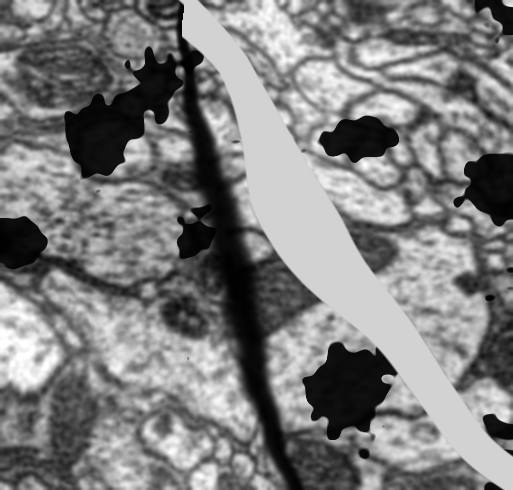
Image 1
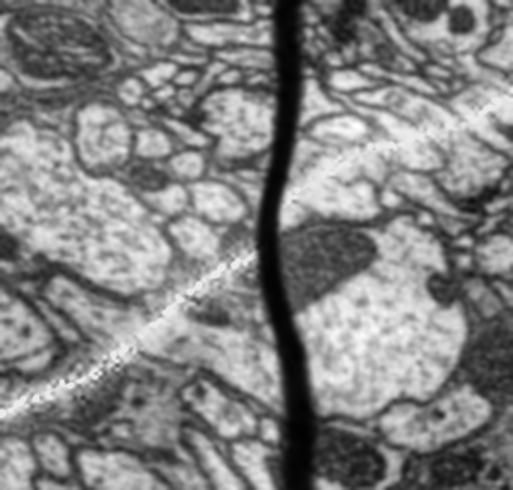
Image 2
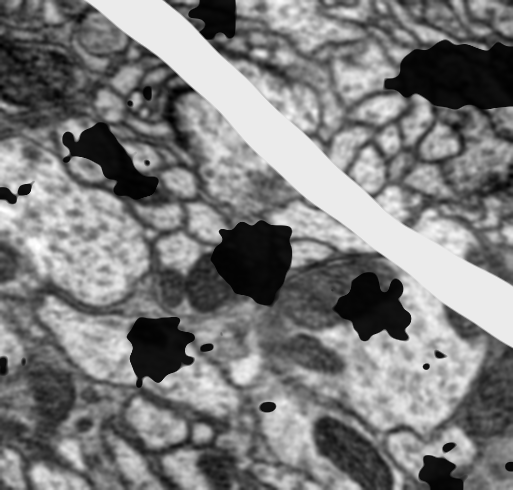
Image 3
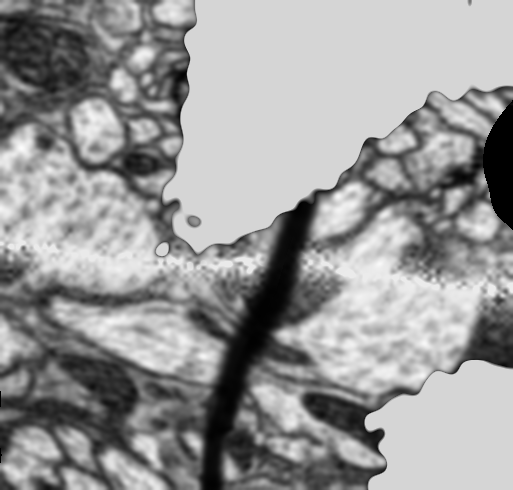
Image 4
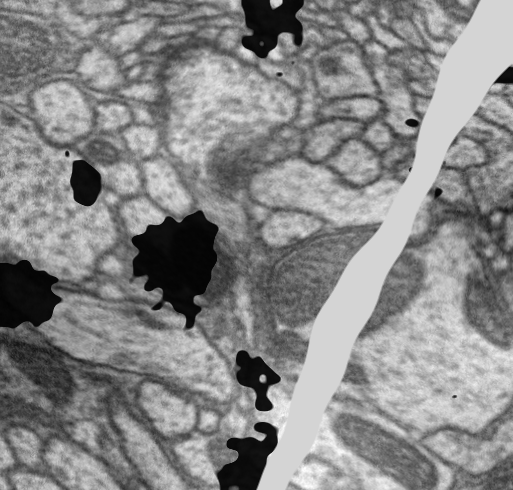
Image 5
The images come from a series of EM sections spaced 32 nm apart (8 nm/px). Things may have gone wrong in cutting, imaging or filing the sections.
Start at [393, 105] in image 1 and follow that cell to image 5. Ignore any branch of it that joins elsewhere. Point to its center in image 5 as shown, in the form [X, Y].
[365, 108]

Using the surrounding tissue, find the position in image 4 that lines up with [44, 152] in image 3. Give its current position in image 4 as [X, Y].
[58, 140]

